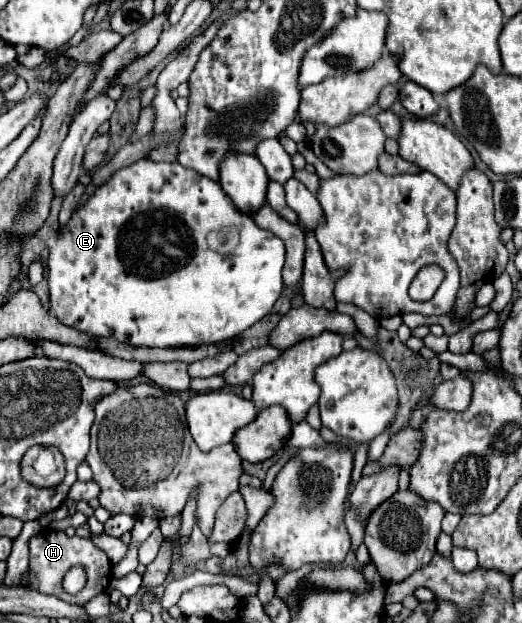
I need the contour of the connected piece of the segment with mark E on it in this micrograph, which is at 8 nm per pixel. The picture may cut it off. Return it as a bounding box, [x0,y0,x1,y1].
[45,160,285,348]

